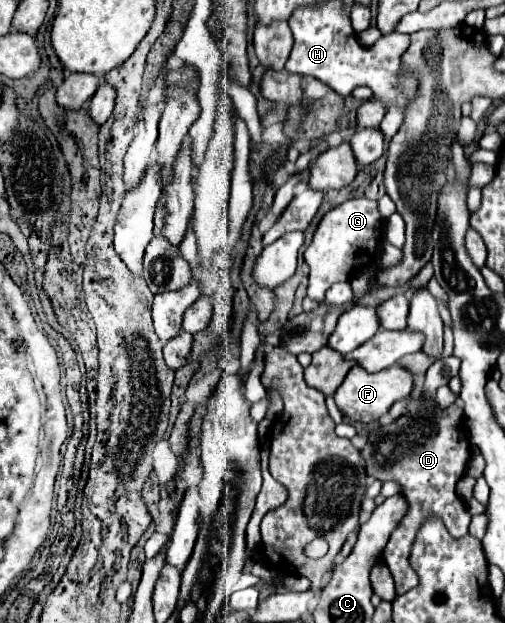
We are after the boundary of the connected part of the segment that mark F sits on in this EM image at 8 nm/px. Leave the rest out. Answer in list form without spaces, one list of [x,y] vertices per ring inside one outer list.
[[[394,365],[388,369],[382,369],[378,373],[366,373],[362,367],[352,367],[344,379],[344,383],[336,389],[334,393],[334,401],[338,405],[338,409],[342,411],[344,417],[352,419],[352,421],[362,421],[362,423],[370,423],[380,419],[390,407],[392,403],[406,399],[412,391],[412,373]]]

